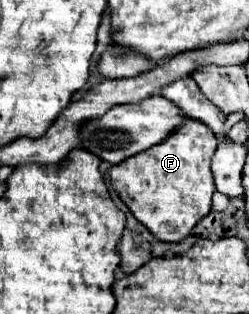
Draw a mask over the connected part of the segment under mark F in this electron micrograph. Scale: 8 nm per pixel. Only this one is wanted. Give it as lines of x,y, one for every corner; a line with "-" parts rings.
187,119
181,129
177,129
171,137
167,137
163,143
141,151
139,155
109,167
109,177
113,189
119,193
123,203
131,209
137,221
141,221
159,241
165,243
179,243
185,237
191,235
193,227
211,211
211,197
215,193
215,183
211,175
211,157
217,147
217,137
213,131
209,131
207,125

